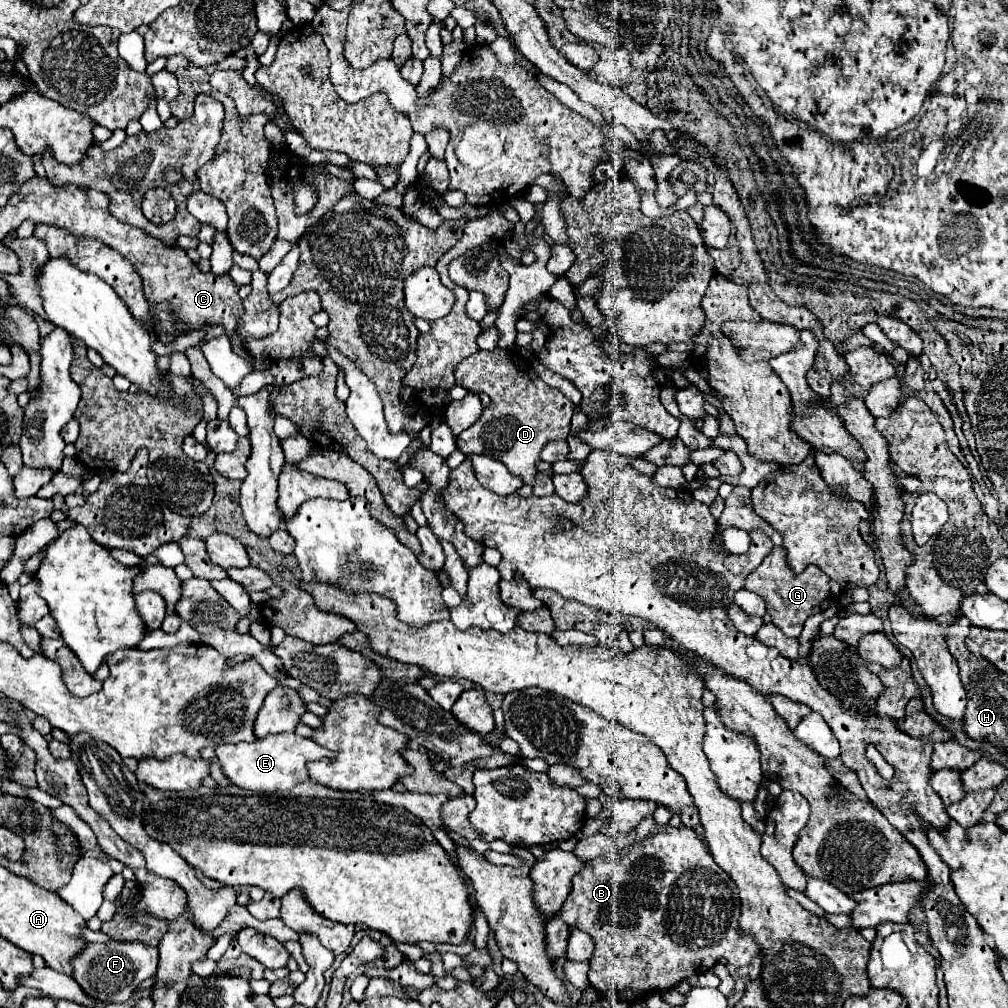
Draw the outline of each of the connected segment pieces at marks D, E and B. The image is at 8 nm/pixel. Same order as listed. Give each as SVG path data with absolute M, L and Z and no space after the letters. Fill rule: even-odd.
M500 347L492 349L492 351L478 351L474 355L470 355L466 361L462 361L456 367L456 383L460 383L462 387L466 387L468 391L474 393L486 393L492 399L492 405L488 409L484 409L482 417L466 431L462 431L458 435L458 449L466 455L478 453L478 455L488 455L496 461L502 461L508 471L516 477L520 477L524 481L524 485L532 485L538 469L536 463L540 461L540 453L546 447L548 441L554 439L566 439L570 435L570 419L572 419L572 401L566 399L558 389L548 387L532 369L532 365L528 363L526 357L518 355L516 351L504 351Z
M278 733L266 739L256 739L254 743L220 743L216 749L216 757L224 775L238 787L256 793L276 793L290 791L300 783L310 781L310 773L306 763L322 757L334 759L336 753L318 745L308 737L300 737L296 733Z
M658 825L644 841L638 841L634 845L630 845L630 849L624 849L622 853L612 853L606 857L596 857L584 863L584 867L580 869L580 873L574 877L572 881L572 891L570 897L566 899L564 907L562 907L562 917L566 917L566 923L570 923L572 927L578 927L582 931L586 931L594 943L596 943L596 951L594 957L590 961L590 971L588 971L588 981L590 985L606 999L610 999L612 1003L620 1003L620 1001L636 1001L642 999L642 993L650 993L650 991L666 991L672 989L676 983L680 983L686 977L692 975L702 975L708 969L712 969L720 959L726 959L730 965L734 967L746 967L760 951L758 945L754 941L754 937L746 935L740 931L738 919L740 919L740 895L738 895L738 887L732 881L732 877L714 861L714 857L708 851L708 845L702 837L698 837L700 833L696 833L694 829L688 827L672 827L672 825ZM644 947L648 949L648 953L644 957L634 957L634 953Z

